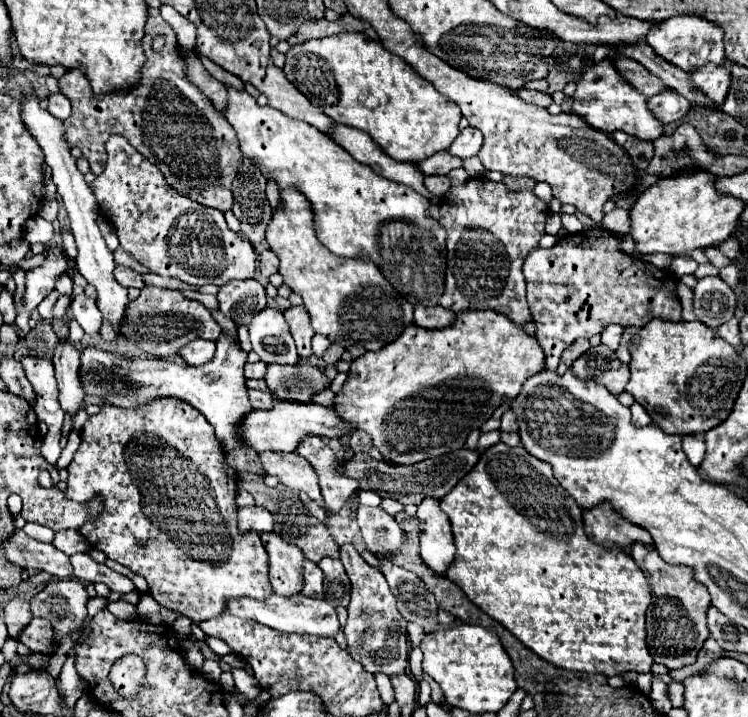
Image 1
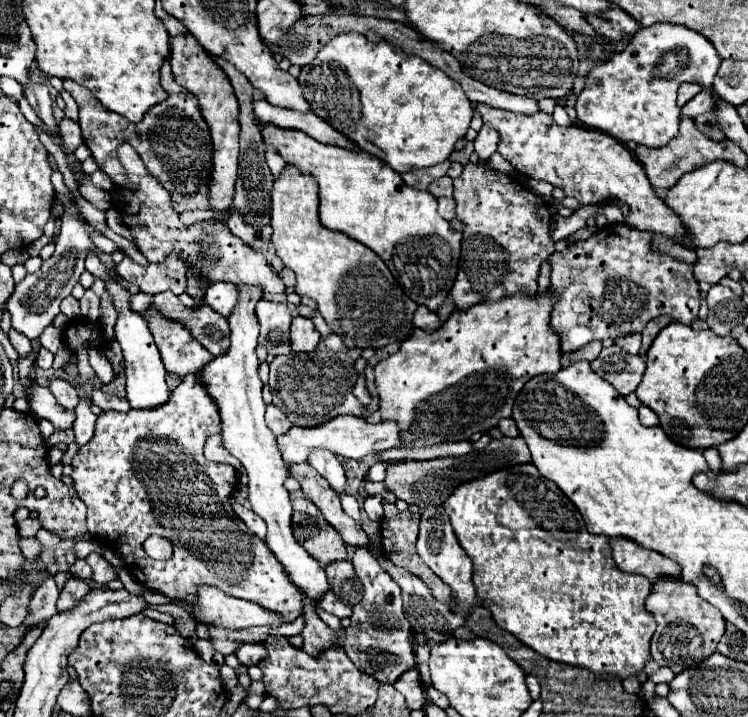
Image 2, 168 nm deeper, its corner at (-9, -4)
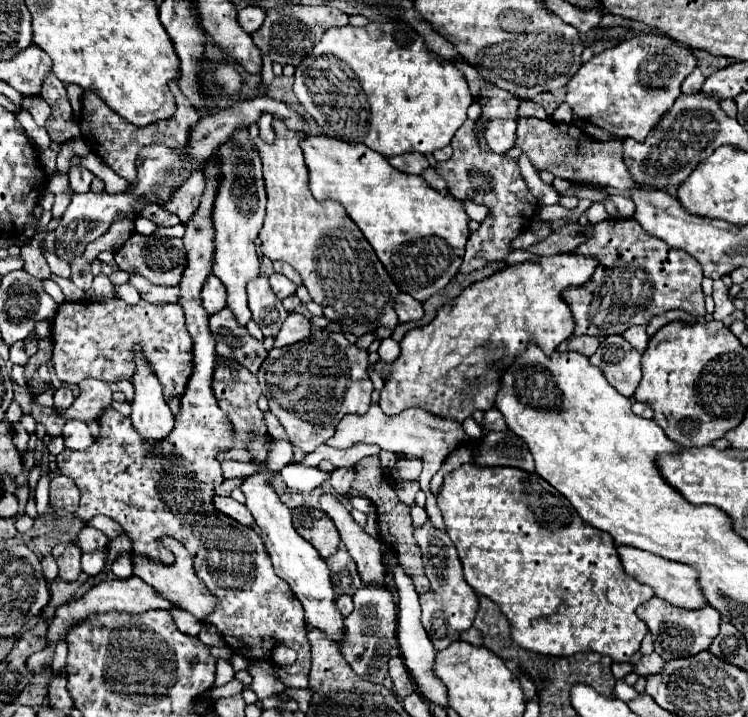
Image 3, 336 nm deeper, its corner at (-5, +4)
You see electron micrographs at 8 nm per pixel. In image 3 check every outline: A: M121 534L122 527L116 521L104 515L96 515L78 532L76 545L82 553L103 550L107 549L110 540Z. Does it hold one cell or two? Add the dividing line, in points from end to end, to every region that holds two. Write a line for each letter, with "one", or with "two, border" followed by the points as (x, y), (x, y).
A: two, border (87, 524), (96, 527), (109, 540)

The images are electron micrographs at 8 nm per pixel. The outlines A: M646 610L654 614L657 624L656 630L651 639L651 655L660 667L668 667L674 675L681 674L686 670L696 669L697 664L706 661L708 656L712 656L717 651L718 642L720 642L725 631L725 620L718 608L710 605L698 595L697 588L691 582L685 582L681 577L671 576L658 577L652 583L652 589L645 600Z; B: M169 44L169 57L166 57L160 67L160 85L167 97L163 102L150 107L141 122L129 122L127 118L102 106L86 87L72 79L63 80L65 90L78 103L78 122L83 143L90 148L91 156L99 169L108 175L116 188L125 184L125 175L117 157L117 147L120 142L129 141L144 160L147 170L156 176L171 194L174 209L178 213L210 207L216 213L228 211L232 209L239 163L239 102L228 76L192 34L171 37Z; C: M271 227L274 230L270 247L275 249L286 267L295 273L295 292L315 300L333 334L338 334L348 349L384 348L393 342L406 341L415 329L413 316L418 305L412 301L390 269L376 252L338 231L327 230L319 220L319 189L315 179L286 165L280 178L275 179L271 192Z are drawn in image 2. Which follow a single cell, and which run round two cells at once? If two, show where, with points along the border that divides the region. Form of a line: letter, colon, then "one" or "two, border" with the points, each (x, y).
A: one
B: two, border (169, 57), (174, 79), (197, 99), (208, 126), (213, 150), (208, 191), (211, 206)
C: one

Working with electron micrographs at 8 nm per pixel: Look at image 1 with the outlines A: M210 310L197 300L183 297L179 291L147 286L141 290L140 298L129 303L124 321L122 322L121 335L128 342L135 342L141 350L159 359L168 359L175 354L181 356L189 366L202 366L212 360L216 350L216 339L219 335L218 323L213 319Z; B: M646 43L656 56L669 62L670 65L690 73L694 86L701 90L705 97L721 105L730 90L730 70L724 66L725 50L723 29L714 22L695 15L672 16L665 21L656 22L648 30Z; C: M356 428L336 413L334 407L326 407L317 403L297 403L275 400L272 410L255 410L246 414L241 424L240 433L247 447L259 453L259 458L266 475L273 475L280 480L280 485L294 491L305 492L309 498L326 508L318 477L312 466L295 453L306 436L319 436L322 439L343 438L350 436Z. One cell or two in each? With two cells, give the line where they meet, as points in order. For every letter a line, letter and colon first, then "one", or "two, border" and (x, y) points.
A: two, border (214, 340), (195, 338), (189, 341), (178, 354)
B: two, border (723, 63), (707, 62), (690, 73)
C: two, border (294, 453), (268, 450), (262, 451), (259, 454)

